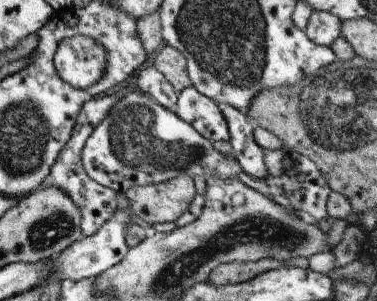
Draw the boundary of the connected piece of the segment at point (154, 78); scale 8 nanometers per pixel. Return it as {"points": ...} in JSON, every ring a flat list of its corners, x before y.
{"points":[[155,67,142,70,136,78,136,85,164,108,174,109,178,93]]}

